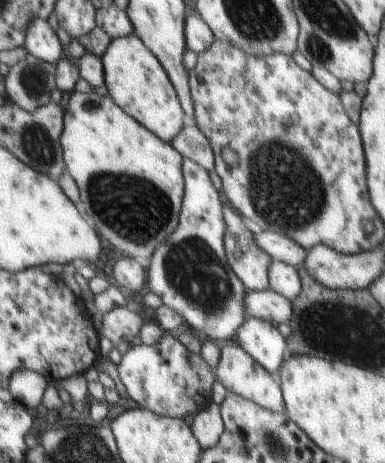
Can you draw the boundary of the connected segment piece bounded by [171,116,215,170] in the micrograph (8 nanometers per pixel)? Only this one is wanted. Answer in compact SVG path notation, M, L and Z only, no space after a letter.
M187 116L185 121L186 130L182 129L173 138L171 145L187 159L201 164L206 170L214 170L215 154L209 140L200 132L192 117Z

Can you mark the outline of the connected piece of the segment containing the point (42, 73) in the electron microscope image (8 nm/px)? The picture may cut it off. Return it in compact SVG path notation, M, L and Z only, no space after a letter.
M27 55L9 68L5 92L9 100L25 111L33 111L50 102L56 84L57 65Z

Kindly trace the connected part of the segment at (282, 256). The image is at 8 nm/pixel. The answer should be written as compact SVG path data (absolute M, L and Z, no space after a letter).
M258 230L255 238L275 261L285 262L295 268L304 265L307 250L299 242L284 234L284 231Z

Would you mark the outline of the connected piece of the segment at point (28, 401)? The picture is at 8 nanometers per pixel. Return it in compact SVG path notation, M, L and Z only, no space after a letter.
M16 369L11 374L8 389L14 400L29 406L31 411L40 411L47 380L37 372Z

